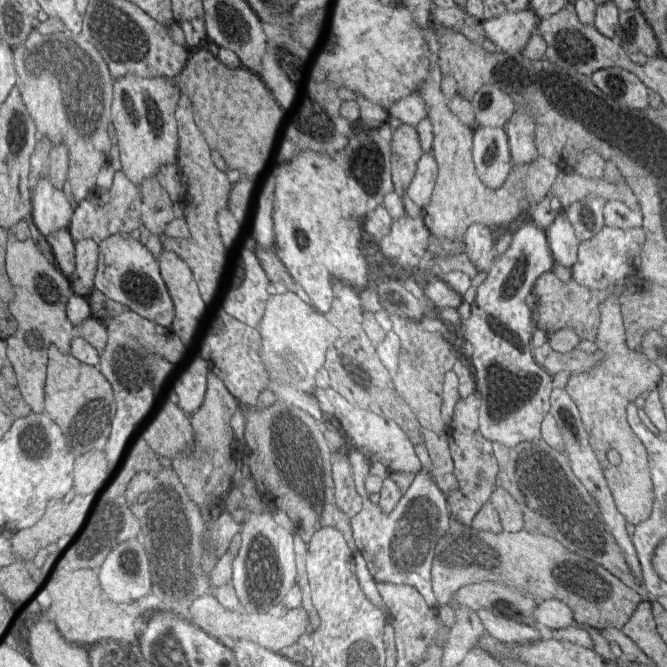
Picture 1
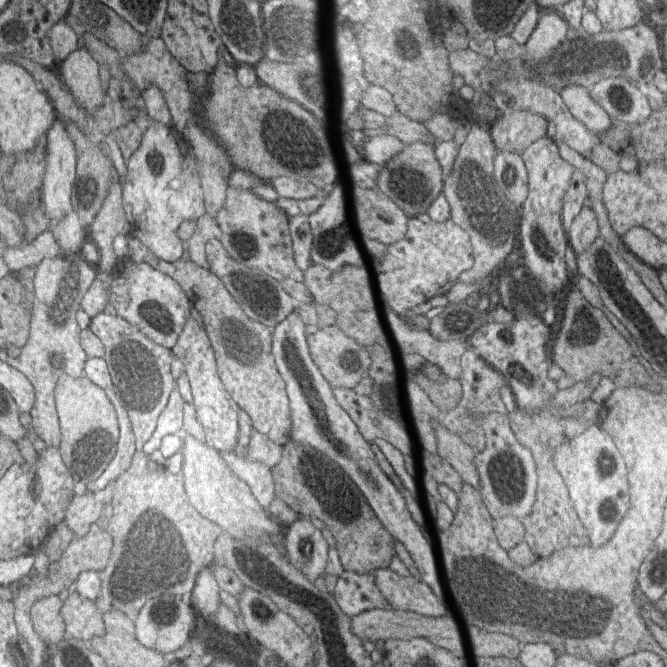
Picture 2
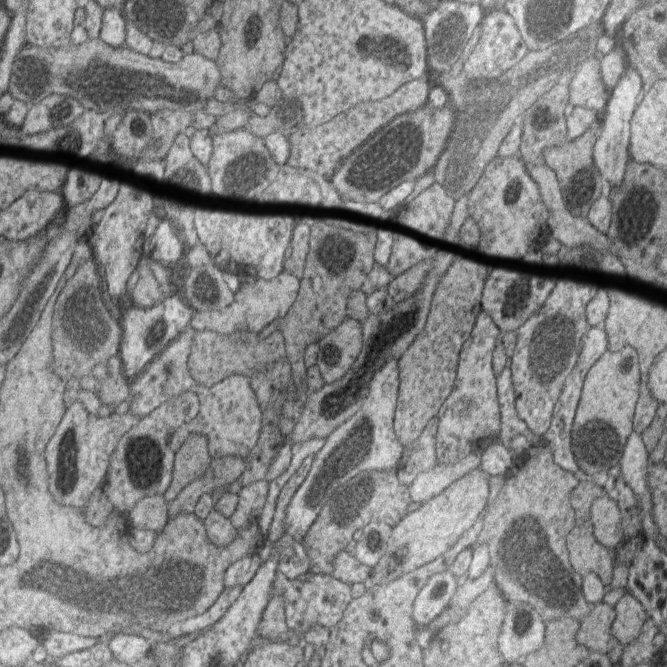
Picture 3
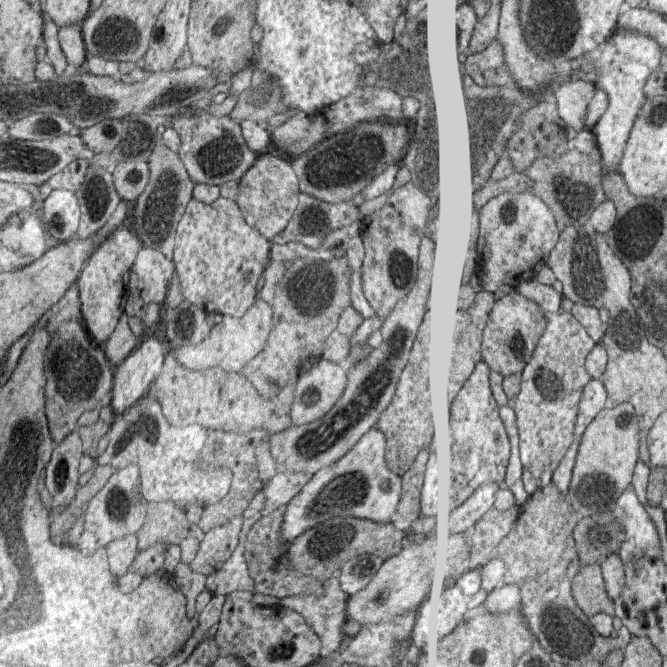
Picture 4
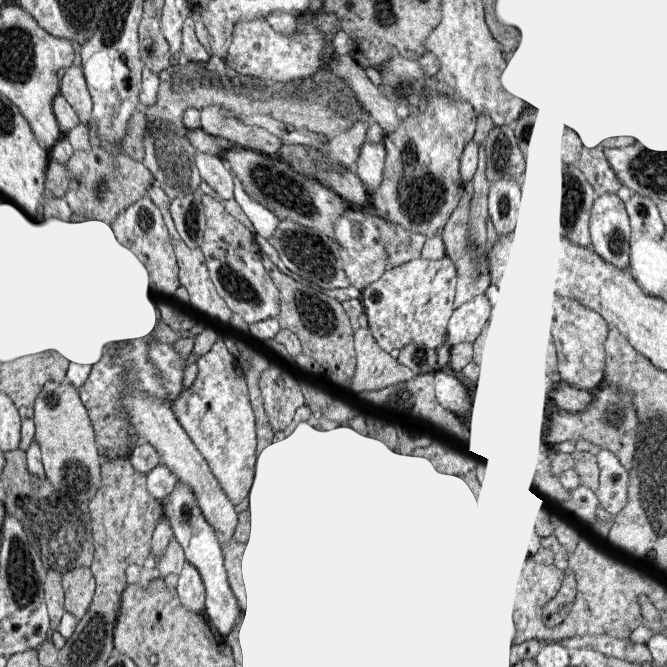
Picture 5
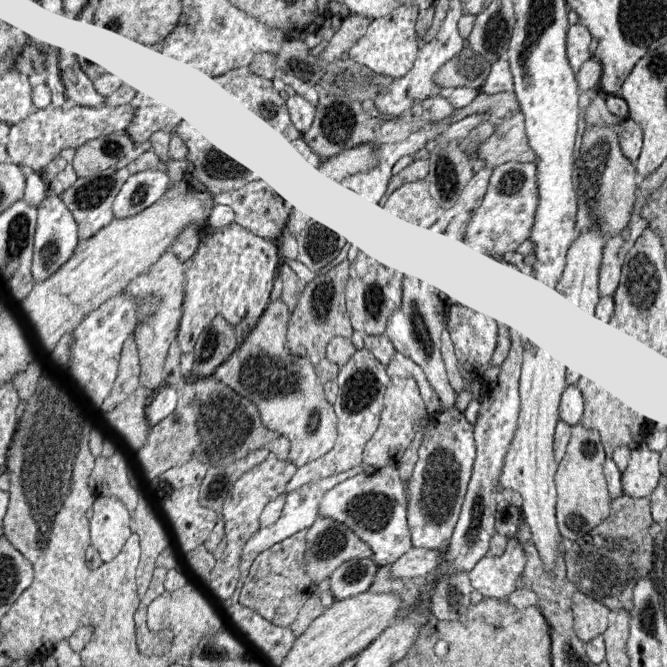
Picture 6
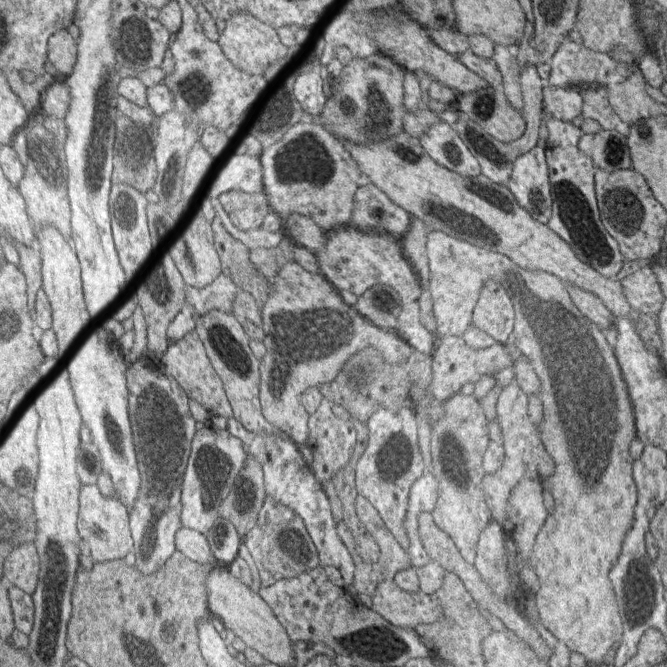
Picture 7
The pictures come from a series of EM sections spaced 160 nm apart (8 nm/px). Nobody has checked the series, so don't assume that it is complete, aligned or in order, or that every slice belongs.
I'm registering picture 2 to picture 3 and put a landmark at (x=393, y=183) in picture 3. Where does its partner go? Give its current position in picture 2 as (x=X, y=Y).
(x=281, y=168)

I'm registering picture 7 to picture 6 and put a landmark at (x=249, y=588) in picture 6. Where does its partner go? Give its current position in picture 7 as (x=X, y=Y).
(x=309, y=547)

